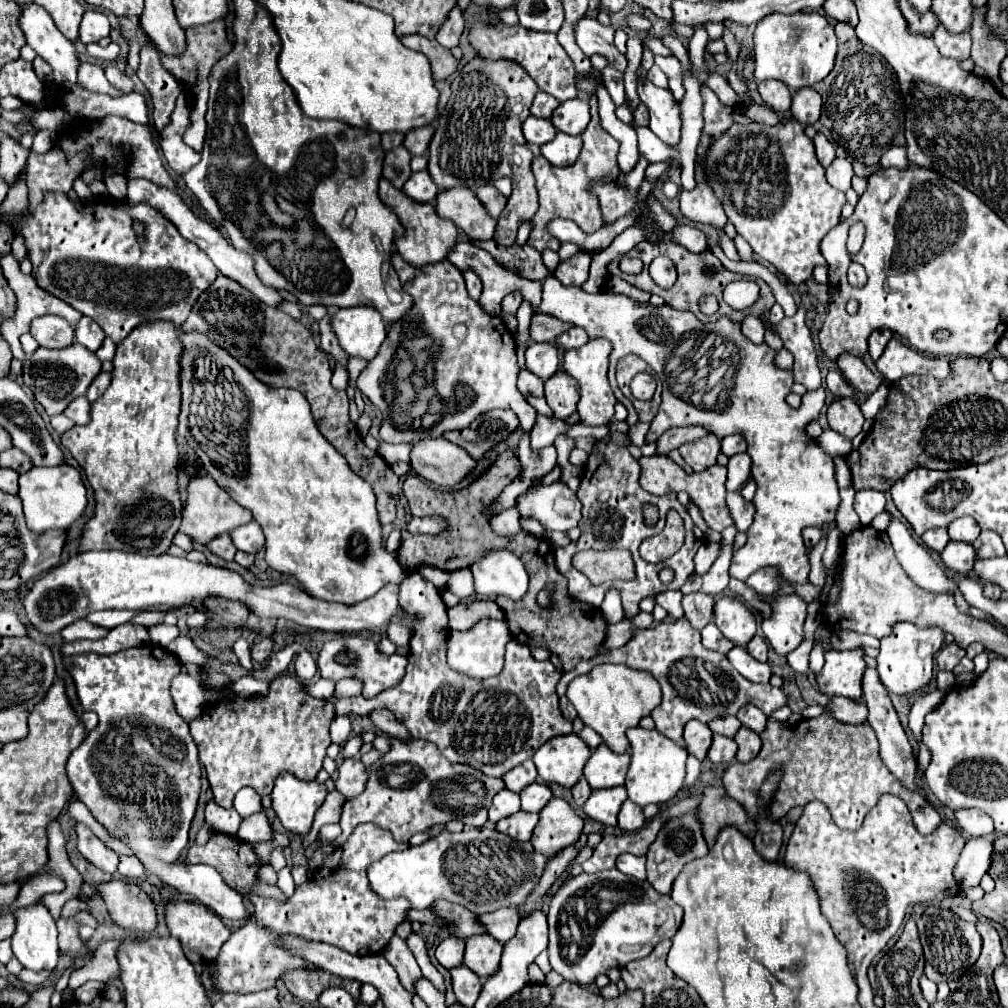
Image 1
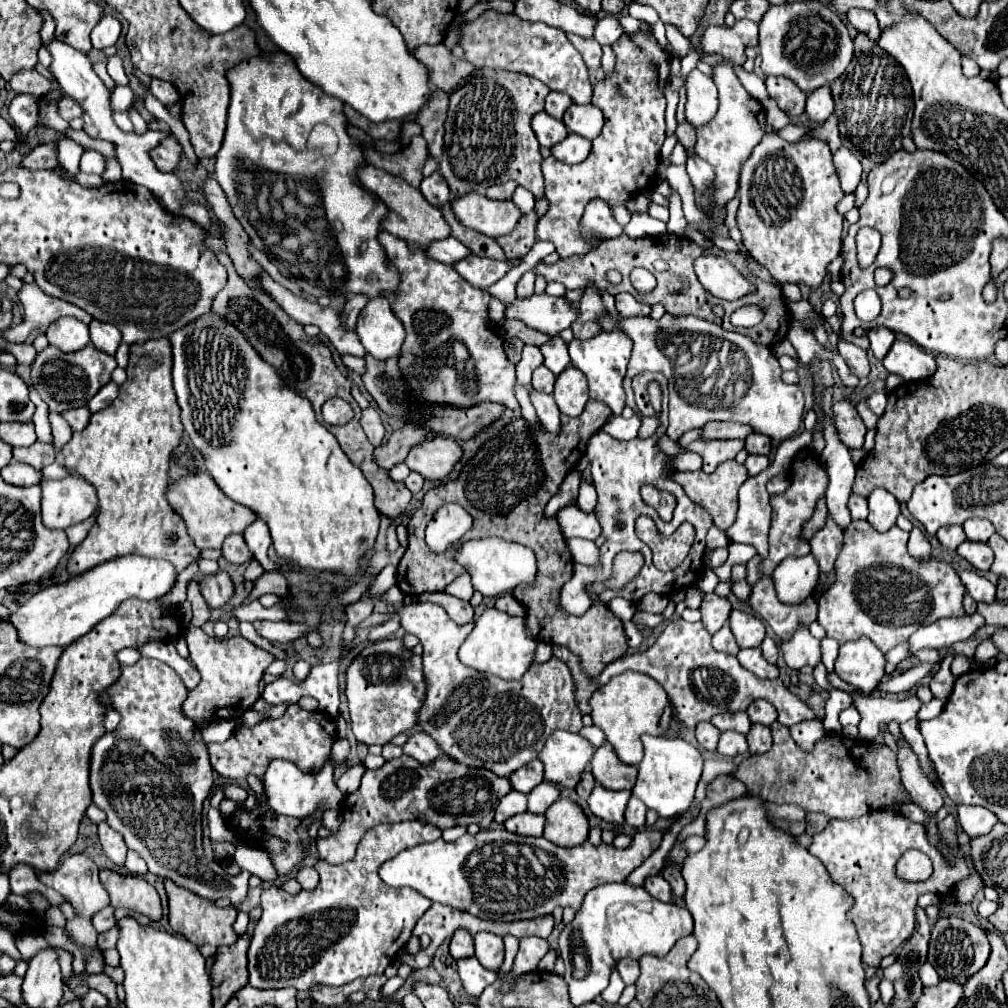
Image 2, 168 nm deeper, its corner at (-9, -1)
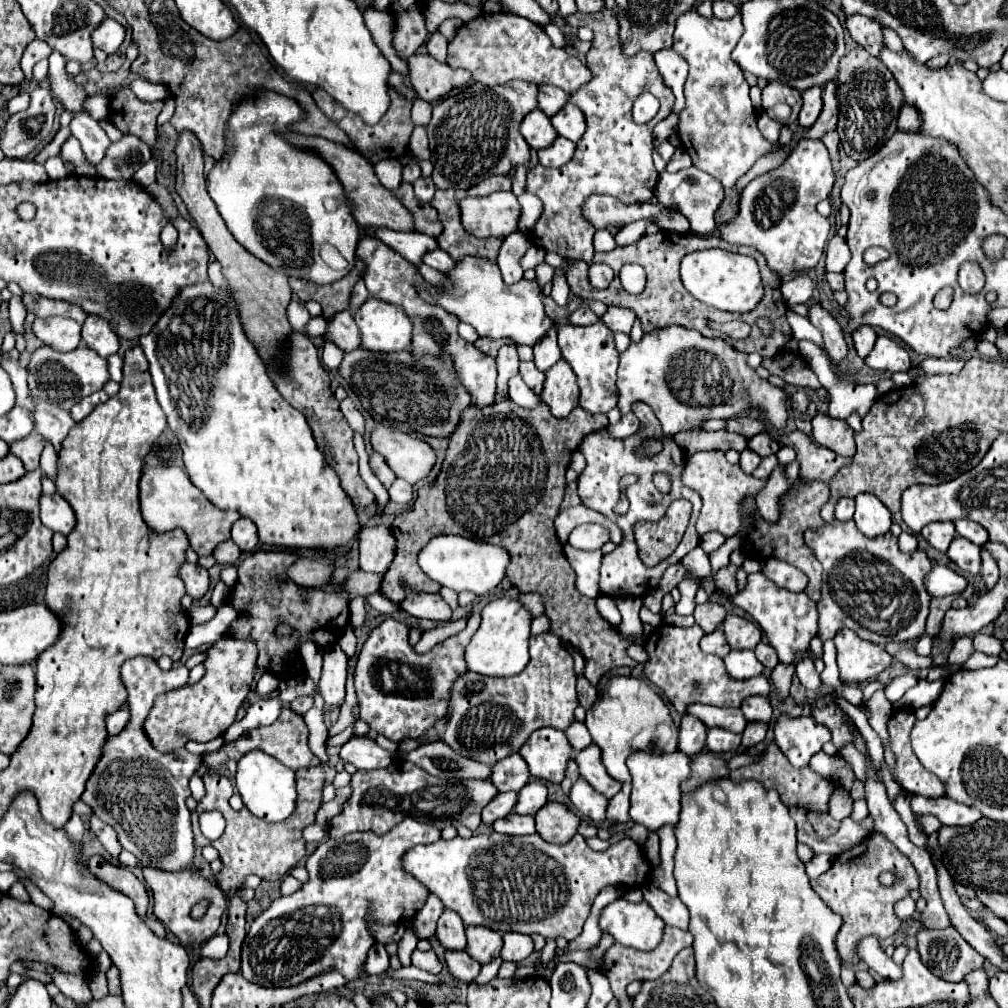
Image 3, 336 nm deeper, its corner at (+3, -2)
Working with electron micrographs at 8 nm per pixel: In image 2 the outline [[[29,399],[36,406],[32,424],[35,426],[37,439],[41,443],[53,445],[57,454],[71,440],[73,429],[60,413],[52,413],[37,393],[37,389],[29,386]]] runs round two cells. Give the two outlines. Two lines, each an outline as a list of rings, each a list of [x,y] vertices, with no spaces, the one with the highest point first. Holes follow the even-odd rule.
[[[29,386],[29,399],[31,399],[32,403],[36,406],[35,413],[33,414],[32,424],[35,426],[35,432],[37,439],[41,441],[41,443],[48,443],[49,445],[54,445],[54,440],[52,436],[52,427],[48,416],[50,415],[50,409],[41,399],[41,395],[37,393],[37,389]]]
[[[50,412],[48,419],[50,420],[52,427],[53,446],[54,449],[56,449],[57,454],[59,454],[60,450],[71,440],[73,429],[60,413]]]

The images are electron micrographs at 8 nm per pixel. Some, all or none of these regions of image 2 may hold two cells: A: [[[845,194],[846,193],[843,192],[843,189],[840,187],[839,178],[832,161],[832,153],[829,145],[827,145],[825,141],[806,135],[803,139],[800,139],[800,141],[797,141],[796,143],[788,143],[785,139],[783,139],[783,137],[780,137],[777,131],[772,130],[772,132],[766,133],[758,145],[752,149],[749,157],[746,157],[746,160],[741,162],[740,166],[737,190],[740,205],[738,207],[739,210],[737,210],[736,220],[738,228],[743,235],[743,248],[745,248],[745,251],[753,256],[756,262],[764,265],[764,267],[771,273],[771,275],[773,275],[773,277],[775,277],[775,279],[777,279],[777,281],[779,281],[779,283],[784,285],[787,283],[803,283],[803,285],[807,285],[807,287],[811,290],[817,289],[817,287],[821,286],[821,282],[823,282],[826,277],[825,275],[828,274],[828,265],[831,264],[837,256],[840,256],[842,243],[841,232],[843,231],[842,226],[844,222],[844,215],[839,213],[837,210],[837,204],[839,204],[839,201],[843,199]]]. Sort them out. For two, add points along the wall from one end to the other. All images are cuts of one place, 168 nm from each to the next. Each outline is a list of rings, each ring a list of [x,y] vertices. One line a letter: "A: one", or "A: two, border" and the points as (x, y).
A: one

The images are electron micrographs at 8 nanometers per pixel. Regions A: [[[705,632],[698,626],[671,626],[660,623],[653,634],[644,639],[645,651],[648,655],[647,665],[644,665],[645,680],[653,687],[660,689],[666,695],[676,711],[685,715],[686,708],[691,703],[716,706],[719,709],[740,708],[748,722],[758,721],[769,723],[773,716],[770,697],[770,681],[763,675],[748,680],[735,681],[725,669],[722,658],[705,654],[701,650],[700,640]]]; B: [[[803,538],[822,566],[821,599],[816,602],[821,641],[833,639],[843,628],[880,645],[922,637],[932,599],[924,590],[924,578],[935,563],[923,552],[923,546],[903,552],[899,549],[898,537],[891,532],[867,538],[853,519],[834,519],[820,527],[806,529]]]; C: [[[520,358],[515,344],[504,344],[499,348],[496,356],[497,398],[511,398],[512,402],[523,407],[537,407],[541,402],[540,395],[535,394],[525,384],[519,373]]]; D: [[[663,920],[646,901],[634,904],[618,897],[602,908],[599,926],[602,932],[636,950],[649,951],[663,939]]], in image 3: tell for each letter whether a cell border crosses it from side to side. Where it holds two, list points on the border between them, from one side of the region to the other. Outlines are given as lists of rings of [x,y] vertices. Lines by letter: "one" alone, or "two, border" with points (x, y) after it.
A: two, border (767, 695), (755, 694), (748, 696), (741, 703), (740, 707)
B: one
C: two, border (519, 374), (512, 375), (506, 381), (508, 396)
D: one

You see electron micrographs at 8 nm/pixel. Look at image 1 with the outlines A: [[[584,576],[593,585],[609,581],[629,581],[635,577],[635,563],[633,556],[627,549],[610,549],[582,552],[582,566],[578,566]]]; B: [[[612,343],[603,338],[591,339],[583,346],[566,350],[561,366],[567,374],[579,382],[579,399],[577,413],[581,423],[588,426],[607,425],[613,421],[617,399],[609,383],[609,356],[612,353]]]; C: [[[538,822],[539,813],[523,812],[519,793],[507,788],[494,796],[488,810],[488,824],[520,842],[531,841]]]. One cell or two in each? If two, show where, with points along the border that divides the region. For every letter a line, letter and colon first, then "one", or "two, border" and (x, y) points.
A: one
B: one
C: two, border (520, 808), (518, 811), (502, 817), (492, 824)

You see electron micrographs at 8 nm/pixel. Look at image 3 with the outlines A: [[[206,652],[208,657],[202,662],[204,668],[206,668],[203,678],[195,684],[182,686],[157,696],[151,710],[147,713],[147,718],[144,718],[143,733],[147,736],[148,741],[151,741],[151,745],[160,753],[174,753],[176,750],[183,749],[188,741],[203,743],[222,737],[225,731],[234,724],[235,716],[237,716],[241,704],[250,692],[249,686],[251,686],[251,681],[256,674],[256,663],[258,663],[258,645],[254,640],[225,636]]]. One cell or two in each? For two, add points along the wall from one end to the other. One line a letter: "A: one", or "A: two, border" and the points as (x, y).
A: one

